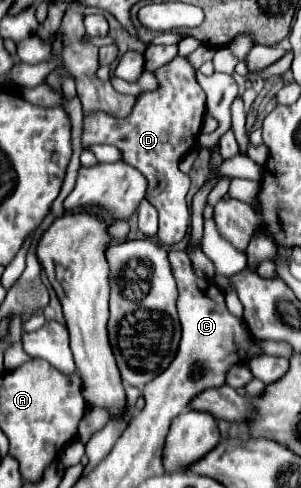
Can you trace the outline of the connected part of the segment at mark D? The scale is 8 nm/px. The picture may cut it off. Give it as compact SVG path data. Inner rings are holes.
M175 56L171 62L165 66L157 68L153 72L157 76L159 88L153 92L141 92L135 98L135 106L131 114L126 118L113 118L105 112L91 112L83 116L83 134L81 134L81 144L83 148L91 148L95 144L113 144L121 150L123 162L131 164L137 168L149 182L147 188L147 200L157 208L159 212L159 232L157 238L165 246L173 246L179 242L189 226L189 208L187 208L187 192L189 192L189 176L179 170L179 162L192 148L195 148L197 136L201 134L201 124L203 124L203 114L205 114L205 92L201 90L197 78L195 78L195 68L183 58Z

